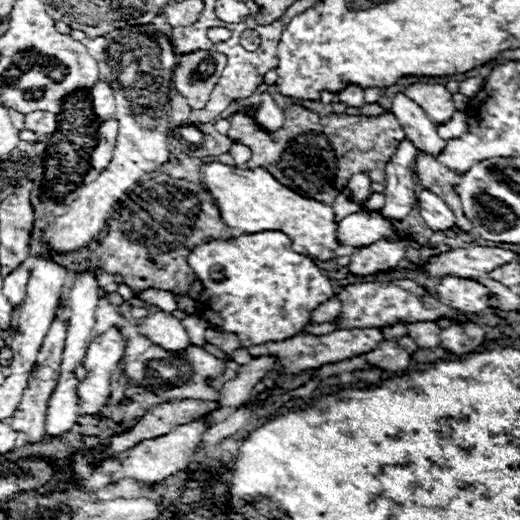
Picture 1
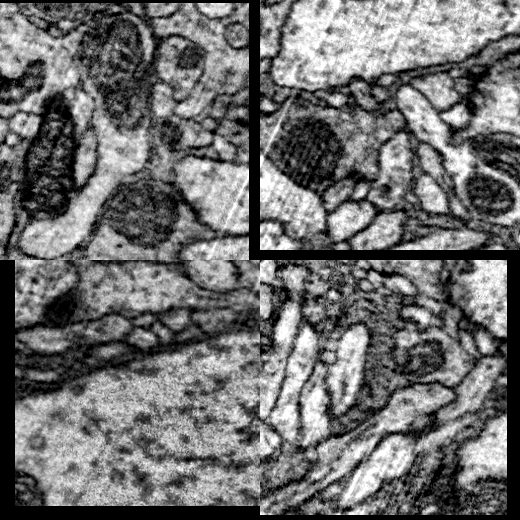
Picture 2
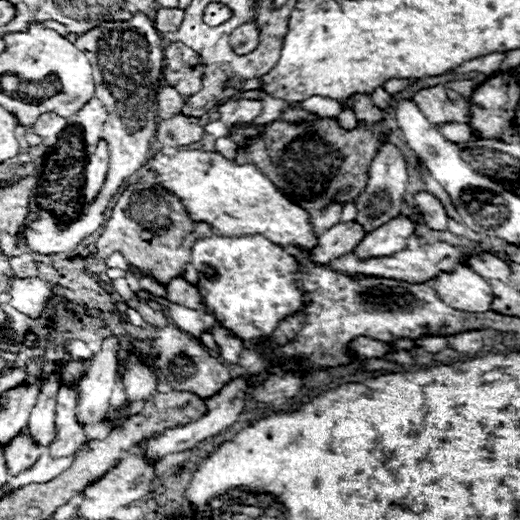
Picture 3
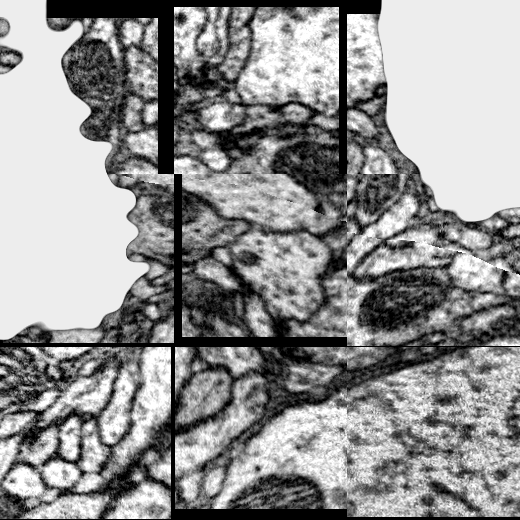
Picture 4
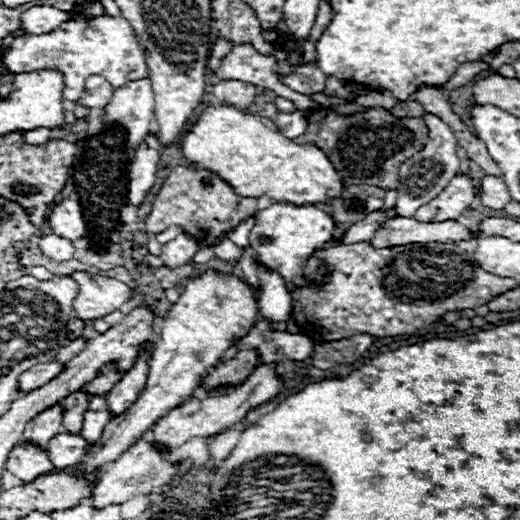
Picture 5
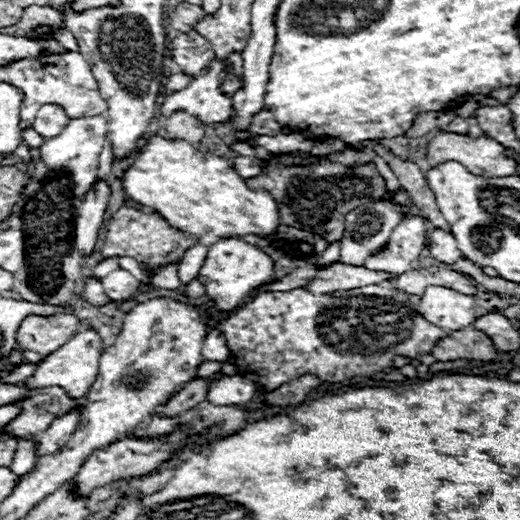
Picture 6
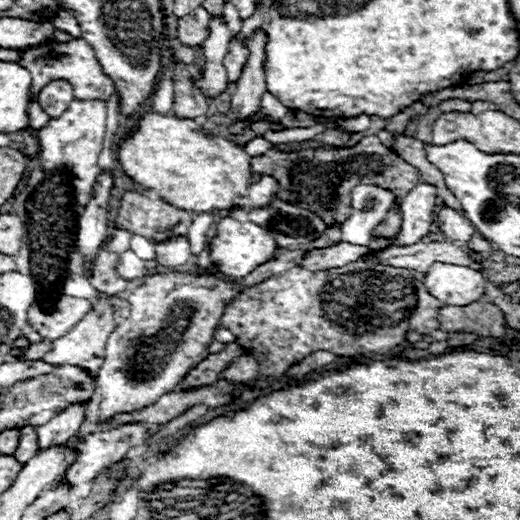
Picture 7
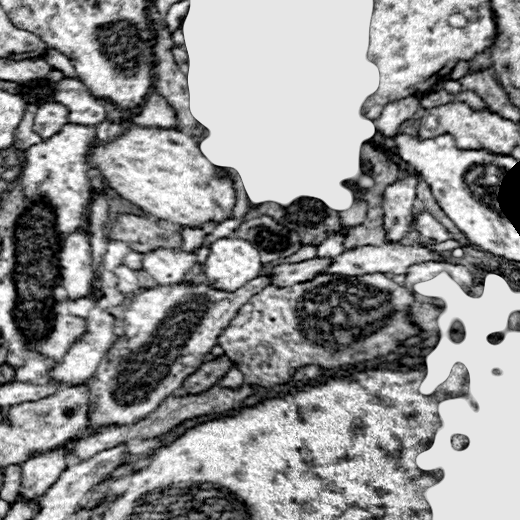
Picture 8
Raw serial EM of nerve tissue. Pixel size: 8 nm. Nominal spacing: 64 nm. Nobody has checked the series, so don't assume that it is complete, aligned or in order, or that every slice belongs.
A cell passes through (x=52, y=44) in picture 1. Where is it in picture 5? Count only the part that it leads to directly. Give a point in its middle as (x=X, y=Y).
(x=85, y=46)

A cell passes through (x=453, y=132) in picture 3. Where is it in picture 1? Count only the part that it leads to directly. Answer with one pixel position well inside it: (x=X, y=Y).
(x=455, y=129)

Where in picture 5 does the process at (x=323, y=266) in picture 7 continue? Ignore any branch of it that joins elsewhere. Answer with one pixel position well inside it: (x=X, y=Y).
(x=400, y=230)

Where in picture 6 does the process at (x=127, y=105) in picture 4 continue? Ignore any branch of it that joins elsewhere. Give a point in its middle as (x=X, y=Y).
(x=177, y=83)

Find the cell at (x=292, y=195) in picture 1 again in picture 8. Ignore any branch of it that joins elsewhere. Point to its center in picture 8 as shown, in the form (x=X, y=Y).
(x=163, y=173)

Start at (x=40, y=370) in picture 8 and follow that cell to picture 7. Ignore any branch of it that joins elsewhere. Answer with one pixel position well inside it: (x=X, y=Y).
(x=36, y=352)

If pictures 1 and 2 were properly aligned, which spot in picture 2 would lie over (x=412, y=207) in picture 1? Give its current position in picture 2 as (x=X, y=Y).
(x=407, y=188)

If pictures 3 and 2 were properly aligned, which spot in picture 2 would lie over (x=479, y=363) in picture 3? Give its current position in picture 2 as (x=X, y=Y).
(x=225, y=341)

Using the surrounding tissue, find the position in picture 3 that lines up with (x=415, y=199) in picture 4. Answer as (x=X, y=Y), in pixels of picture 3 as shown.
(x=413, y=217)

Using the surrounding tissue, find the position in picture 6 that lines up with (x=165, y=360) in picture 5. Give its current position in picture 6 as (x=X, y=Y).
(x=105, y=394)

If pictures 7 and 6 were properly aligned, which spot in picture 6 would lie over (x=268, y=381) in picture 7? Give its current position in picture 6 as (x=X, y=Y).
(x=260, y=403)

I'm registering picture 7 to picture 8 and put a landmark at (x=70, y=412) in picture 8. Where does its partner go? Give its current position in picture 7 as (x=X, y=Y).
(x=81, y=386)

